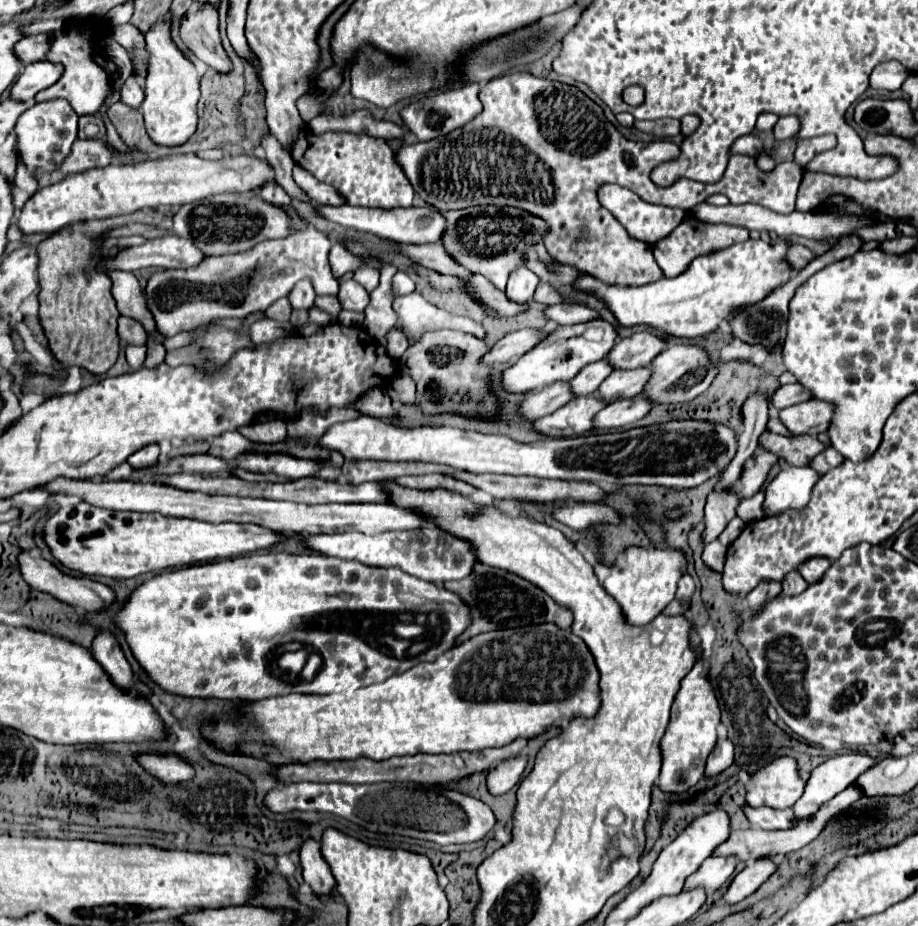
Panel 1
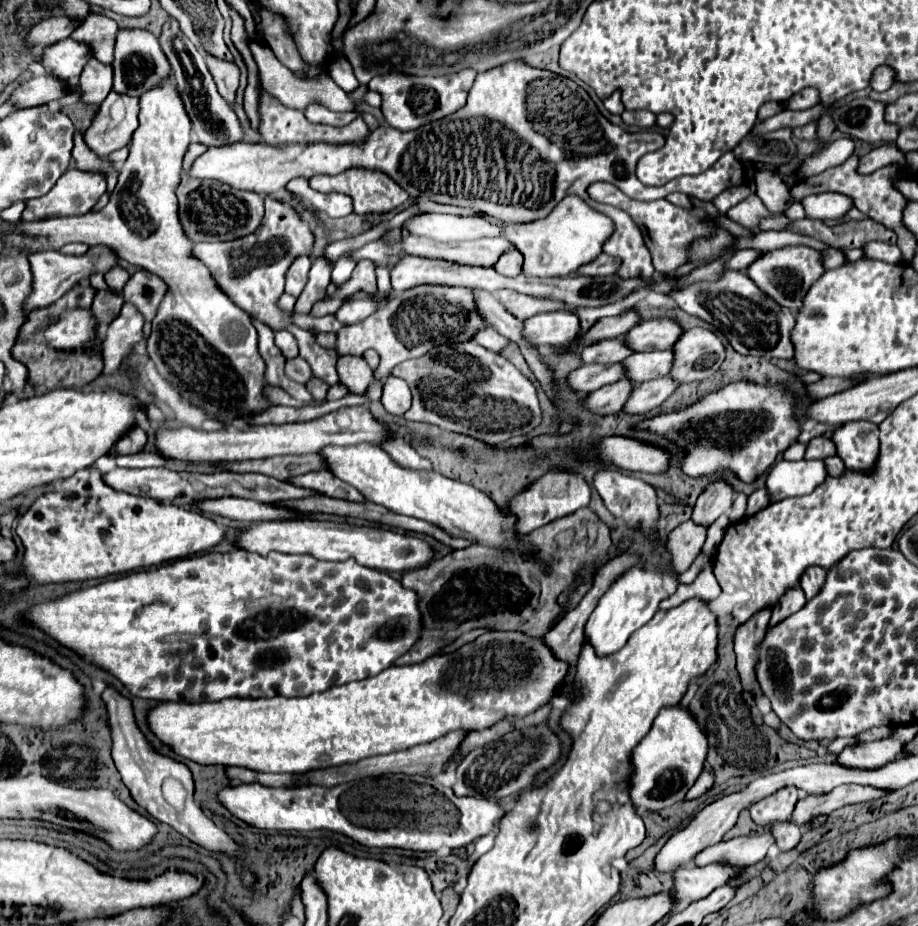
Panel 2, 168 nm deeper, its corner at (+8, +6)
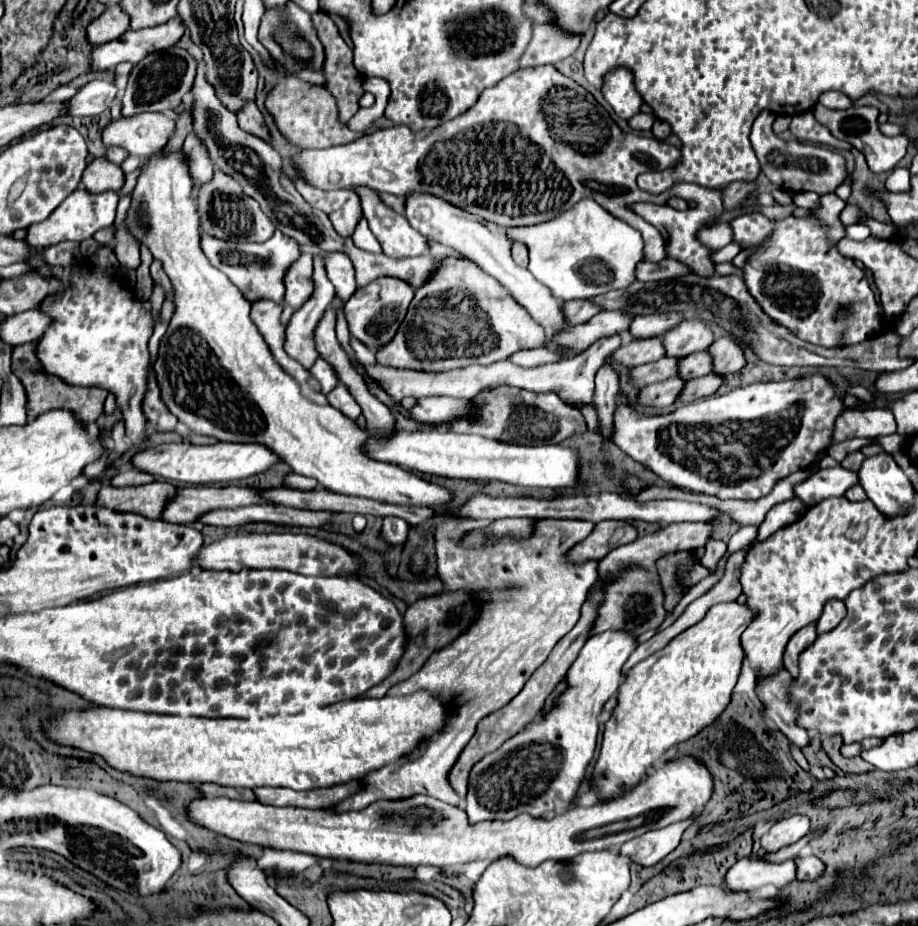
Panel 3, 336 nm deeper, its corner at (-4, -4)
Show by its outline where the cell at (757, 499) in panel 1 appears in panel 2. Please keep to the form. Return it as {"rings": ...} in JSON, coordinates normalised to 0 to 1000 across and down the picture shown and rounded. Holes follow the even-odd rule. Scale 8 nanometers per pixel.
{"rings":[[[828,527],[828,529],[824,529],[824,531],[819,531],[819,533],[815,536],[815,551],[813,551],[813,555],[819,557],[819,555],[832,551],[837,544],[839,544],[837,529],[834,529],[834,527]]]}

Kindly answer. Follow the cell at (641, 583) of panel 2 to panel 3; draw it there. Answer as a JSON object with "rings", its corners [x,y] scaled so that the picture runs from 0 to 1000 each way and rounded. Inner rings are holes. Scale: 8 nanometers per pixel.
{"rings":[[[662,680],[641,689],[619,724],[621,743],[610,752],[601,771],[575,782],[512,832],[508,857],[508,879],[512,888],[556,886],[569,877],[590,881],[590,877],[603,875],[606,862],[614,866],[625,862],[649,810],[649,775],[658,758],[673,747],[678,719],[693,698],[695,689],[688,689],[684,680]]]}

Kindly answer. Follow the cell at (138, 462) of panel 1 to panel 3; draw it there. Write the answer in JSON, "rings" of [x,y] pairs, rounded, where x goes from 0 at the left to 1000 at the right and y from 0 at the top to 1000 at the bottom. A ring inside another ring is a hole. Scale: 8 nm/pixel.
{"rings":[[[96,296],[96,298],[76,298],[76,313],[68,317],[52,320],[46,330],[52,341],[57,341],[54,354],[41,369],[41,387],[48,393],[52,404],[68,408],[70,413],[83,417],[109,417],[118,423],[126,425],[129,438],[133,441],[133,449],[137,456],[137,471],[146,482],[159,477],[159,451],[155,447],[155,430],[159,423],[159,404],[161,404],[161,367],[166,363],[166,341],[155,335],[155,326],[146,322],[142,309],[126,305],[126,300],[113,296]]]}

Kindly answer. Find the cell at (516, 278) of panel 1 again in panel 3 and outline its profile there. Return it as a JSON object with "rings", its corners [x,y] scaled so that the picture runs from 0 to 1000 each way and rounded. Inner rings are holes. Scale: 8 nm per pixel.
{"rings":[[[560,263],[558,266],[558,279],[560,279],[560,283],[564,285],[564,287],[575,287],[575,270],[573,270],[573,266],[571,263]]]}

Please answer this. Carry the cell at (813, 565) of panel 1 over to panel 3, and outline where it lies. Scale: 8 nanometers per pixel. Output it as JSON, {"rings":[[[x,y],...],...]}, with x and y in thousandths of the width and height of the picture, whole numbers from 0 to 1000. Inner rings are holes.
{"rings":[[[906,648],[902,650],[902,654],[898,654],[895,659],[895,665],[891,670],[891,683],[902,683],[906,680],[922,663],[922,657],[919,657],[919,650],[915,648]]]}

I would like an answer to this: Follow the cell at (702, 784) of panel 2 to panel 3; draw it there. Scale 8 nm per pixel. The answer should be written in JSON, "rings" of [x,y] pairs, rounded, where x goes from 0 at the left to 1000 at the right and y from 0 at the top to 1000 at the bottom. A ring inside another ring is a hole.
{"rings":[[[758,881],[743,886],[743,888],[736,888],[732,892],[725,892],[725,894],[708,896],[695,905],[688,905],[684,911],[678,911],[675,920],[686,924],[688,931],[693,931],[693,933],[710,935],[710,933],[719,931],[725,922],[730,922],[739,914],[743,898],[752,890],[756,890],[756,886],[758,886]]]}

